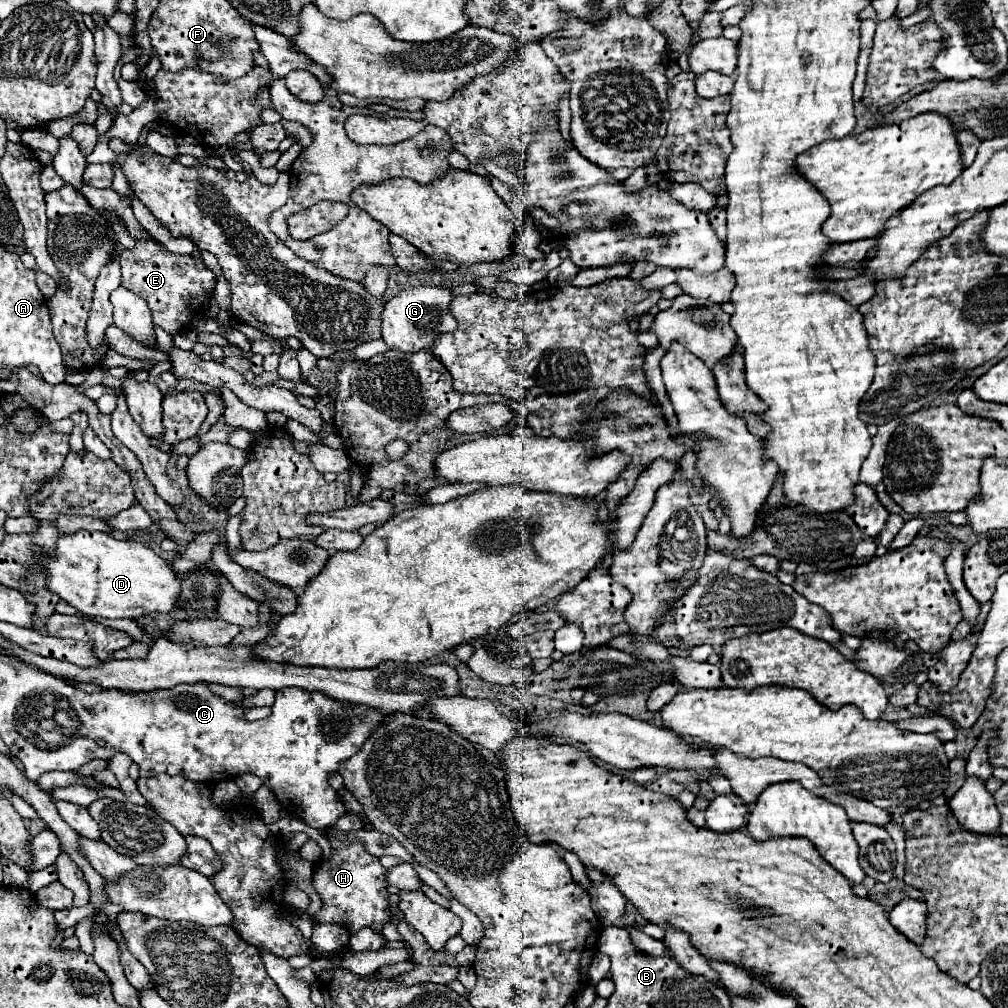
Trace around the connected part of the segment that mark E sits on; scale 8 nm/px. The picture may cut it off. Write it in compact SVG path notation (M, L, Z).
M143 232L143 238L137 238L133 248L121 252L119 264L123 272L121 286L135 292L149 304L153 322L167 334L173 336L179 330L191 328L193 320L207 316L209 292L215 290L217 278L201 258L195 260L193 256L173 254L159 240L149 236L149 232Z

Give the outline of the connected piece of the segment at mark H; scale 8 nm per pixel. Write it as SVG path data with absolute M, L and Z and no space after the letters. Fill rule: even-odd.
M331 840L333 844L333 858L327 864L317 864L317 870L313 874L313 886L317 894L323 900L323 910L315 916L317 922L335 922L345 926L349 932L357 932L365 926L381 932L381 926L389 922L389 902L387 902L387 882L385 872L375 856L371 856L361 844L341 844L337 840Z

